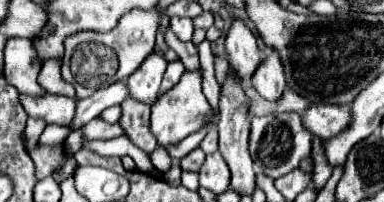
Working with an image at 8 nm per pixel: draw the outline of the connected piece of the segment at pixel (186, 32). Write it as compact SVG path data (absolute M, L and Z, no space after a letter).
M172 17L170 25L172 25L172 29L174 29L174 33L176 33L176 37L180 41L192 41L192 33L194 33L192 19L188 19L188 17Z

